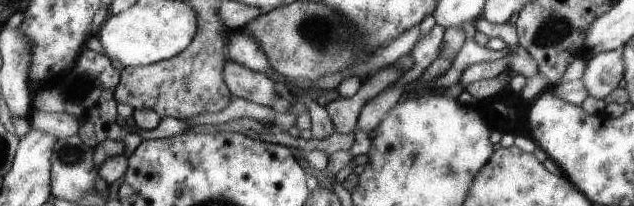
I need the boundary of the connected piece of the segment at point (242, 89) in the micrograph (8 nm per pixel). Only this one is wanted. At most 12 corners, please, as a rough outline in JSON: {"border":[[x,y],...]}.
{"border":[[234,61],[223,80],[232,99],[269,107],[278,98],[273,80]]}

